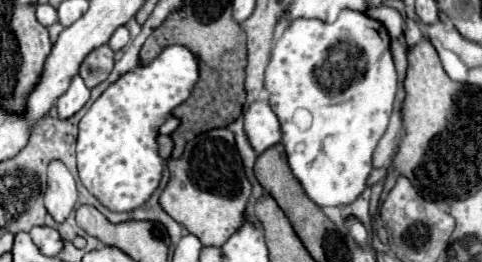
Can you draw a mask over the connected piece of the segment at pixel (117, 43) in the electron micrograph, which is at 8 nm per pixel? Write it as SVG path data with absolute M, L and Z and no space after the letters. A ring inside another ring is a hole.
M119 27L119 29L111 35L111 39L109 39L109 47L111 47L113 51L119 51L119 49L123 49L123 47L127 45L127 41L129 41L129 31L127 31L125 27Z

